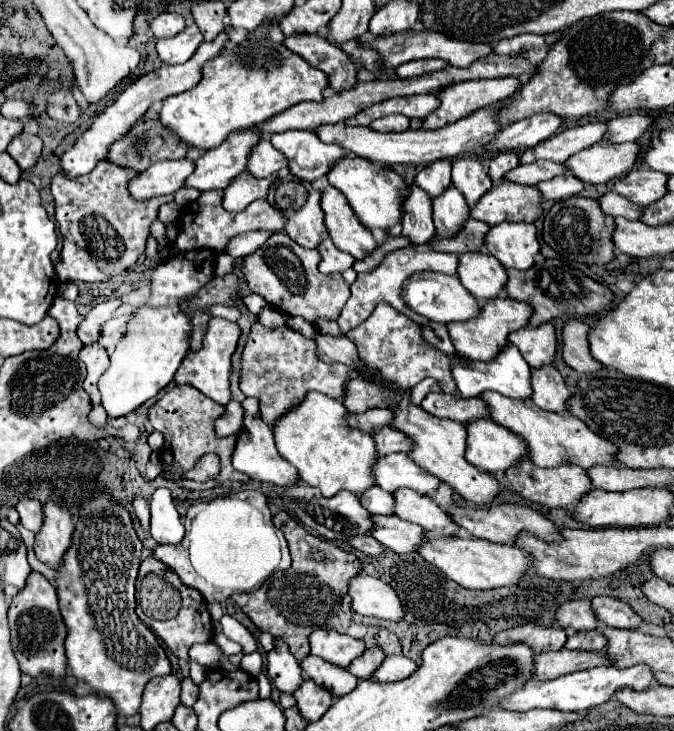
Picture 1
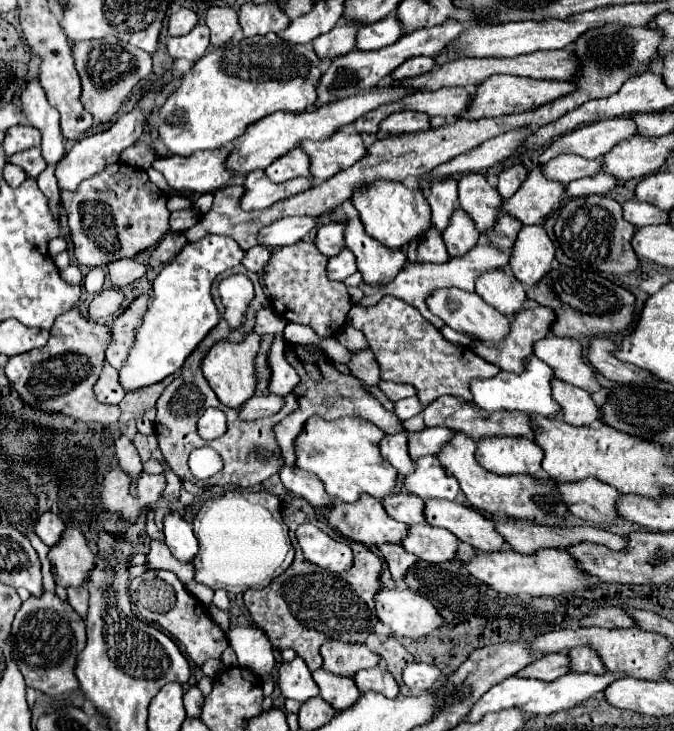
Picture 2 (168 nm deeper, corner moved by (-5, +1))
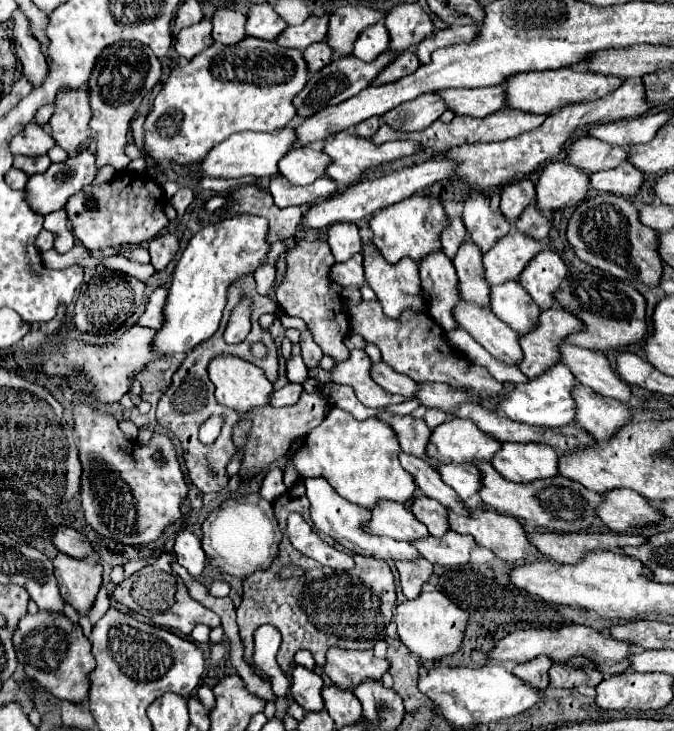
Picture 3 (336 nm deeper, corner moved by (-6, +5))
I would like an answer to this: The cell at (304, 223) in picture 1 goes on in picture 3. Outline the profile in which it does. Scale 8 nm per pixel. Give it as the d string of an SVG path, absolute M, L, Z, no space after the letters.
M335 223L329 229L329 247L337 263L351 259L363 251L363 241L359 237L359 227L355 223Z

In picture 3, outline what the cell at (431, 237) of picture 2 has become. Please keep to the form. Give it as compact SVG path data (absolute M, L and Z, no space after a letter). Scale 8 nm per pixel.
M441 251L435 255L429 255L419 263L421 271L421 287L429 295L429 317L435 319L435 323L445 329L453 331L457 329L457 321L453 317L453 309L459 303L459 291L457 291L457 275L451 259L447 259Z

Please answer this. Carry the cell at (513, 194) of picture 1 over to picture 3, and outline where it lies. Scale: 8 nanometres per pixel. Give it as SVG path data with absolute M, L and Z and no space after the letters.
M549 163L537 181L537 207L551 213L563 207L573 207L585 201L591 187L589 173L565 163Z

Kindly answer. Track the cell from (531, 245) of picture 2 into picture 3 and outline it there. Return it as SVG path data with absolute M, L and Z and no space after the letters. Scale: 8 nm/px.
M543 251L525 267L519 277L519 283L541 309L549 309L555 301L553 293L559 291L561 281L565 277L567 267L559 253Z

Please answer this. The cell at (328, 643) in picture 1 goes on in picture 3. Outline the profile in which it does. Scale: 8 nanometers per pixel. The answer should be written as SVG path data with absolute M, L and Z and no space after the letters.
M333 647L323 665L325 675L339 689L355 689L367 679L381 681L389 671L387 659L377 659L373 651L343 651Z

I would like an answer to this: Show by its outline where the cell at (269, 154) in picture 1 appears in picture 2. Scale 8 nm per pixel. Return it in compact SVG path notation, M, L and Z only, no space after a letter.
M294 147L294 151L288 151L286 155L278 157L264 171L266 171L268 179L274 181L274 183L284 183L284 181L294 179L294 177L300 177L300 175L302 177L308 177L310 175L306 153L300 147Z

